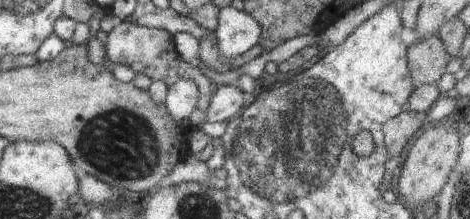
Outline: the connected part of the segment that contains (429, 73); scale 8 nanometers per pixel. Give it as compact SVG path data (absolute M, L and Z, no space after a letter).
M437 34L417 40L408 47L406 55L409 74L415 89L436 83L447 73L447 64L452 58Z

